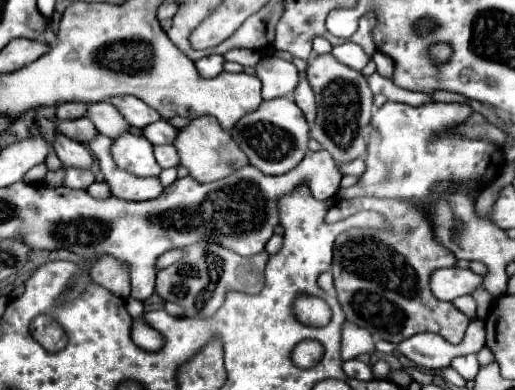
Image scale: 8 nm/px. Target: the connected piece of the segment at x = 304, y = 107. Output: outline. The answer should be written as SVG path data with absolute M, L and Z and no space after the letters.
M305 79L299 81L299 85L291 97L297 103L297 107L303 111L307 123L311 125L315 121L315 97L313 97L313 91L309 89L309 83Z

